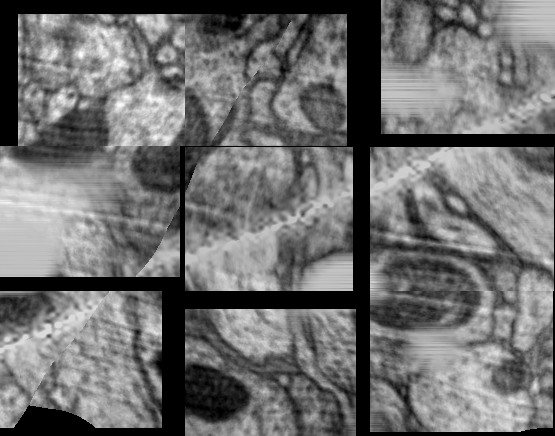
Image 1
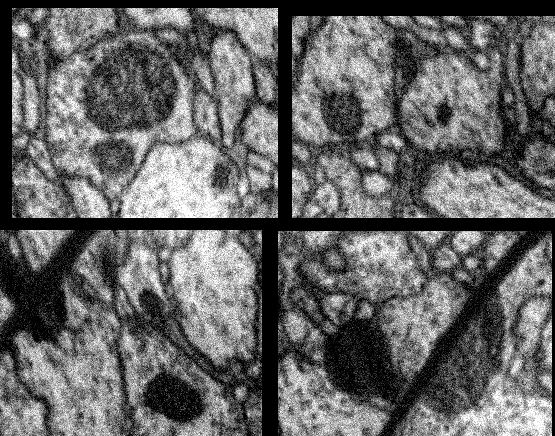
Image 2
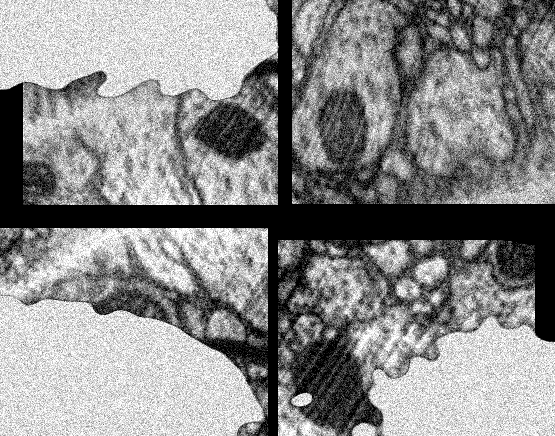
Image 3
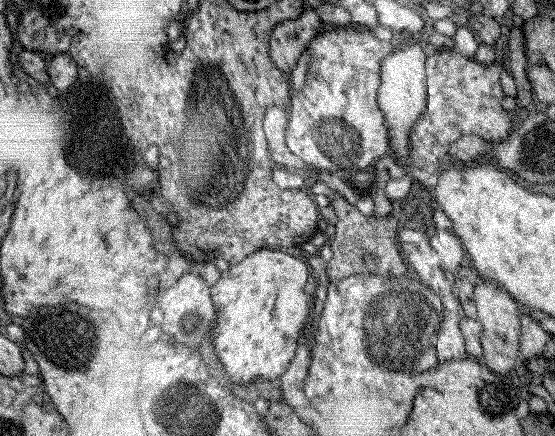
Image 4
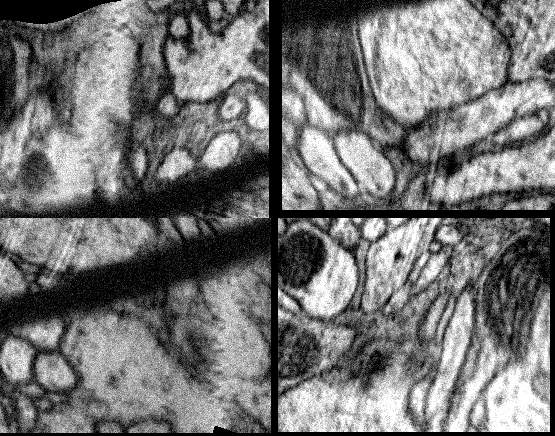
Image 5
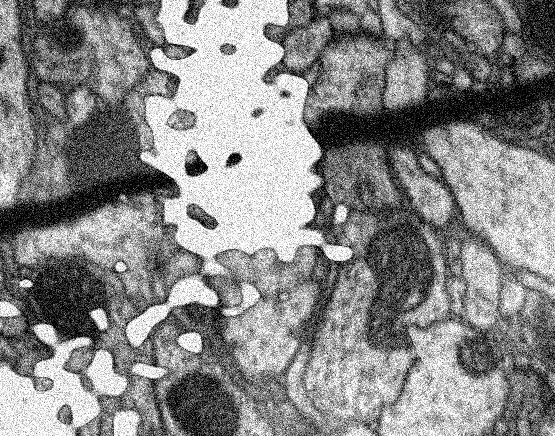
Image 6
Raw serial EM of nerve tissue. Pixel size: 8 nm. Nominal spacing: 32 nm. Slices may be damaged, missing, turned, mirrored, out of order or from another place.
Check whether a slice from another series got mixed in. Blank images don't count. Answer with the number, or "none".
5

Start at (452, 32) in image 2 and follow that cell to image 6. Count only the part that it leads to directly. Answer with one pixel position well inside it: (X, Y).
(463, 81)

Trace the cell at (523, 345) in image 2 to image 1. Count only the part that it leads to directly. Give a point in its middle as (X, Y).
(263, 91)

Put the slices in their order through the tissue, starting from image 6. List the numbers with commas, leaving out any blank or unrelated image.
6, 4, 1, 3, 2

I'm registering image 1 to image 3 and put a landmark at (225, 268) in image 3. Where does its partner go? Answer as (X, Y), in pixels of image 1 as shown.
(516, 216)

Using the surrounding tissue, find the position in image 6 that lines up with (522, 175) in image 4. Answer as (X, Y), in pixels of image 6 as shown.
(499, 128)

